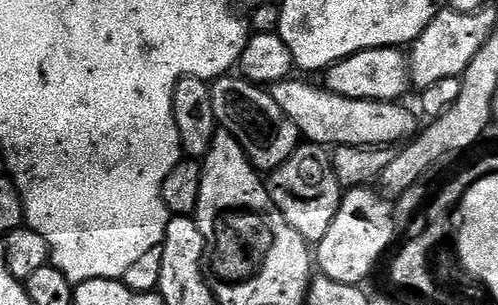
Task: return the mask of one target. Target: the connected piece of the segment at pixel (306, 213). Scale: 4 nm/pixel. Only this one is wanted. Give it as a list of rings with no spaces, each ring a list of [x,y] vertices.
[[[301,145],[296,152],[267,176],[266,186],[276,208],[302,238],[315,245],[326,237],[326,229],[340,208],[342,188],[332,168],[331,154],[320,145]]]

